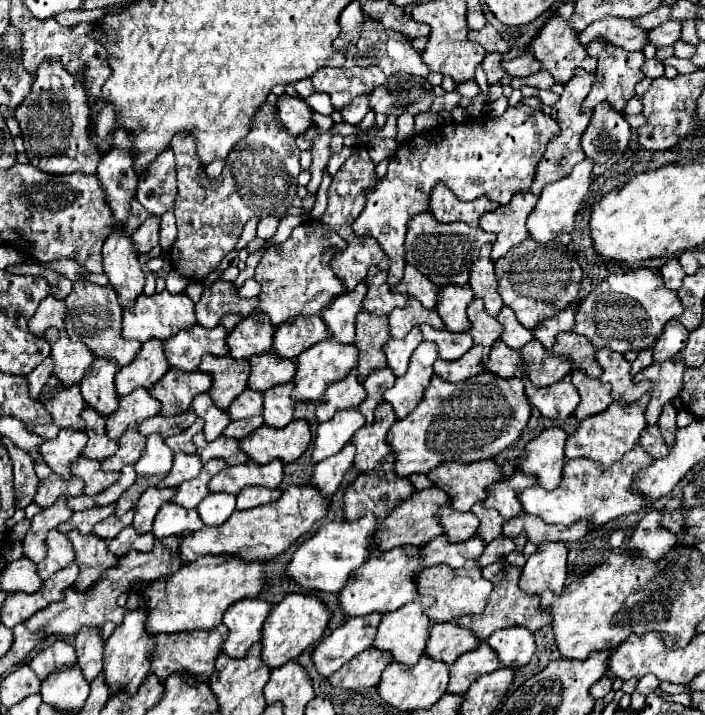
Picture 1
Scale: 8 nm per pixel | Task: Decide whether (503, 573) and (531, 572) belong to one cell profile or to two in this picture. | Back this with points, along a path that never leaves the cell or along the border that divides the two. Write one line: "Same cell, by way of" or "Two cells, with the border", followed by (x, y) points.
Two cells, with the border (521, 569), (521, 576), (519, 576), (519, 586), (521, 587), (521, 590), (524, 593), (527, 593), (528, 595), (540, 596)

